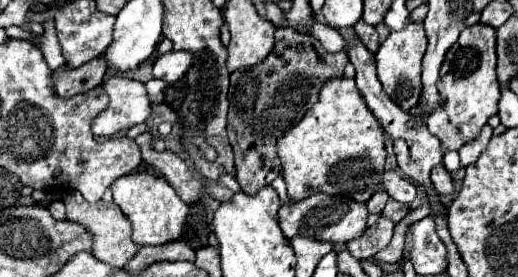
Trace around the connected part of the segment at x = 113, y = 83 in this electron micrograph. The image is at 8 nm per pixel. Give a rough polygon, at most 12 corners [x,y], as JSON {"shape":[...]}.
{"shape":[[120,75],[102,83],[110,105],[92,133],[112,137],[152,113],[146,87]]}

